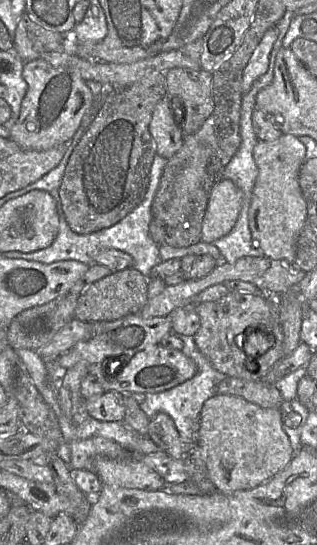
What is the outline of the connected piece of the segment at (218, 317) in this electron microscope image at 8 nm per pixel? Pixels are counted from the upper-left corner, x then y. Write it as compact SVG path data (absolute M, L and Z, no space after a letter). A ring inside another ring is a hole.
M229 292L216 301L195 305L200 319L200 328L193 336L199 351L211 365L228 377L247 381L261 381L267 372L283 357L283 333L280 316L274 312L265 294L242 294ZM254 328L268 331L275 337L275 346L259 357L249 357L243 351L244 336Z

